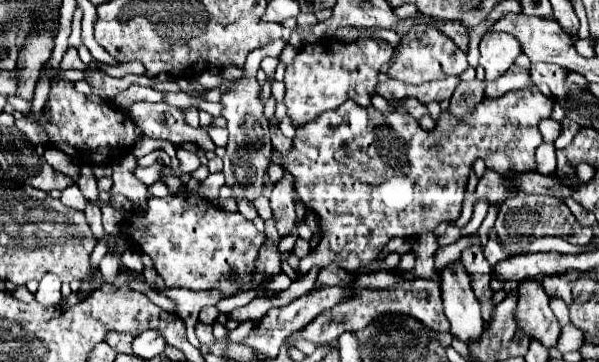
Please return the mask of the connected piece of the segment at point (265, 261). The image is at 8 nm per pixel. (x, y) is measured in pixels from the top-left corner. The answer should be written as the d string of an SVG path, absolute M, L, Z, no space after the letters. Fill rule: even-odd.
M274 219L266 221L266 243L260 247L258 253L258 261L256 261L256 281L260 281L260 277L264 277L264 273L278 275L280 273L280 253L276 249L276 245L280 243L280 235L276 231Z

